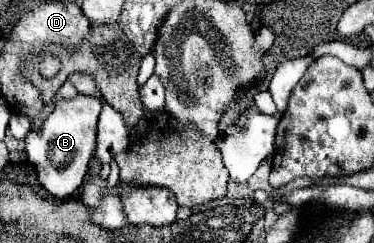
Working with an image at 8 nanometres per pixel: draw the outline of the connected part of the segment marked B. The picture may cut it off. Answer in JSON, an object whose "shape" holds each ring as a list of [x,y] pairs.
{"shape":[[[76,95],[74,99],[62,99],[56,103],[54,111],[42,123],[40,129],[32,129],[26,135],[26,155],[38,171],[38,179],[44,189],[64,199],[72,195],[88,171],[88,163],[96,153],[96,125],[100,115],[100,99],[88,95]]]}

